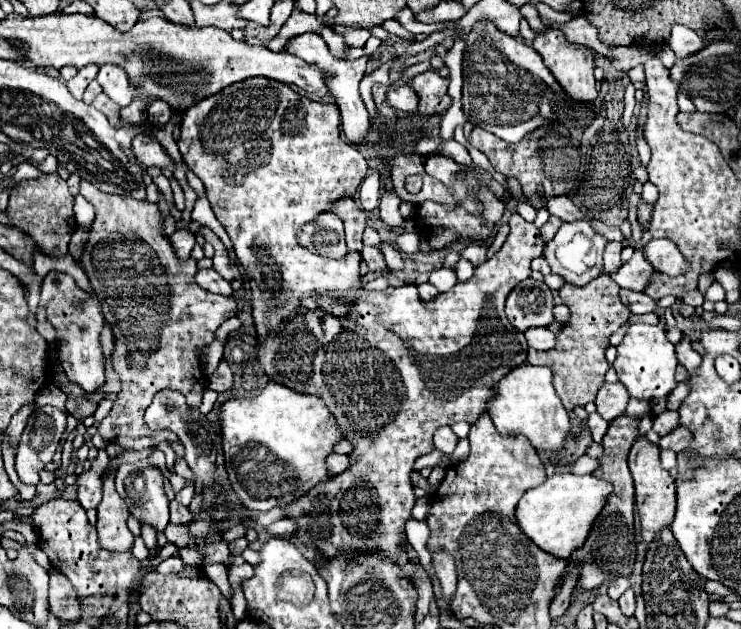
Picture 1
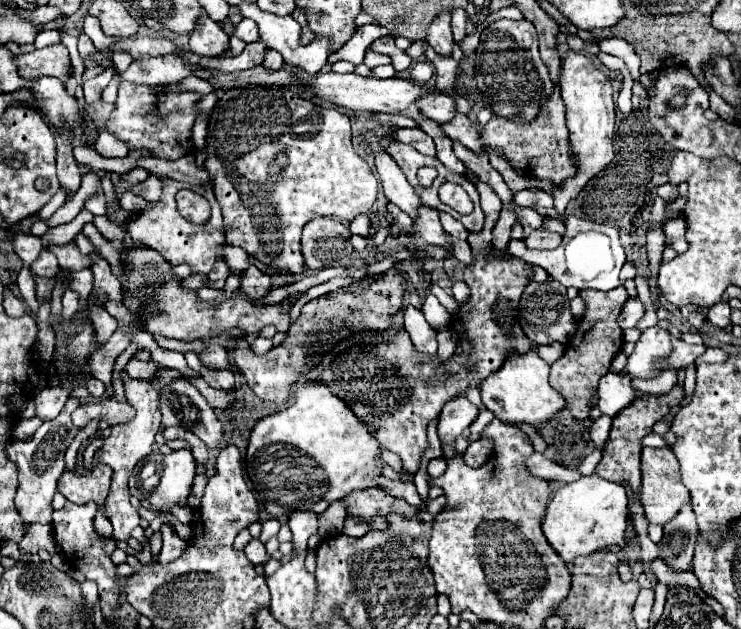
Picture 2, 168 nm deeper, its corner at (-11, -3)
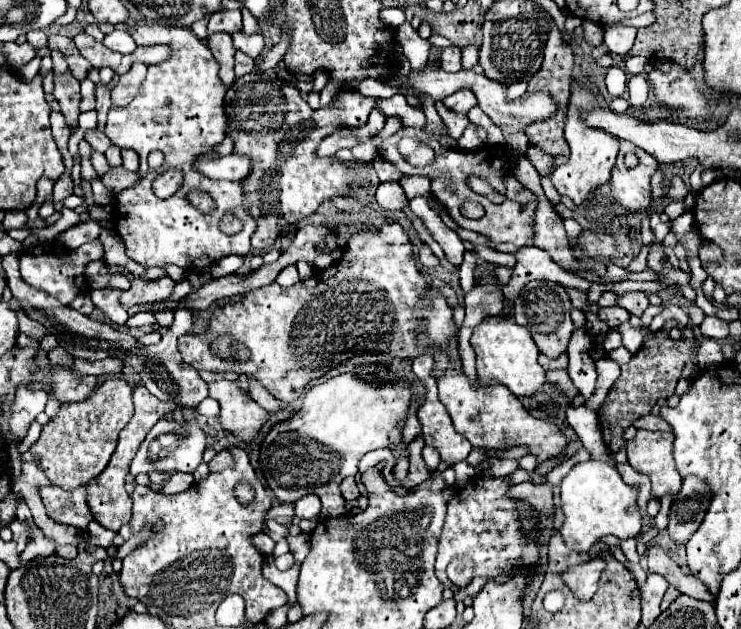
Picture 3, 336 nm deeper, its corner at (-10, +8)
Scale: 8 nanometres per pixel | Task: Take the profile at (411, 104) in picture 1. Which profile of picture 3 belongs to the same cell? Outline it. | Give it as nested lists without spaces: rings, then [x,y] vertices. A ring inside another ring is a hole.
[[[462,89],[458,93],[452,93],[444,99],[444,105],[456,113],[468,113],[476,105],[476,95],[470,89]]]

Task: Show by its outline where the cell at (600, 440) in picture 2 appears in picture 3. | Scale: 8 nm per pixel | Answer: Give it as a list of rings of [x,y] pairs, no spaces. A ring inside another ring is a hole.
[[[606,357],[598,359],[594,365],[596,365],[596,373],[598,373],[596,391],[594,391],[594,395],[586,401],[586,407],[592,409],[592,411],[598,411],[598,409],[600,409],[600,403],[606,399],[606,393],[608,393],[610,387],[612,387],[612,381],[620,375],[620,367],[618,367],[614,361],[606,359]]]

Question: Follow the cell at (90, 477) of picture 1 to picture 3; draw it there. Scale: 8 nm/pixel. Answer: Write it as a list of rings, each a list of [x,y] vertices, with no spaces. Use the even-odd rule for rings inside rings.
[[[108,379],[82,403],[62,405],[56,417],[44,427],[40,439],[30,447],[30,453],[38,457],[38,467],[44,471],[50,483],[70,491],[86,481],[98,477],[108,465],[118,443],[119,433],[134,413],[132,389],[122,379]]]

